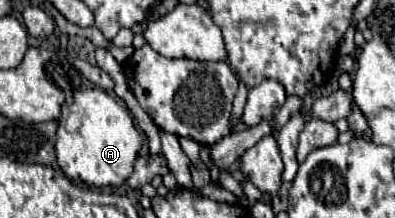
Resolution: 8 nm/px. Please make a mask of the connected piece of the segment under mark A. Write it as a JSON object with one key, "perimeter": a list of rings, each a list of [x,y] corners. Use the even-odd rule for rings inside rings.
{"perimeter":[[[83,89],[73,95],[61,109],[61,119],[55,135],[55,153],[59,169],[73,181],[83,181],[93,187],[123,185],[133,173],[133,163],[141,149],[141,135],[131,113],[115,97],[103,89]],[[75,119],[75,125],[71,125]]]}

